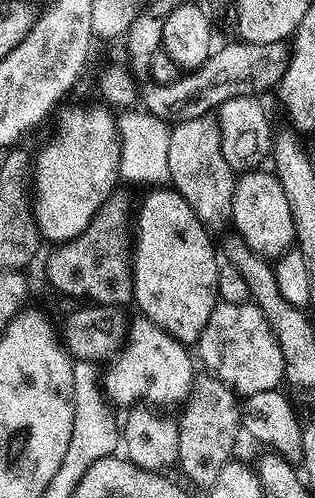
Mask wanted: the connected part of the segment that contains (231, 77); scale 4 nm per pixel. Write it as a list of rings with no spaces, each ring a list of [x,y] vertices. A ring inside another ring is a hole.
[[[286,40],[266,45],[234,42],[221,48],[218,46],[200,67],[180,74],[179,79],[169,85],[161,85],[150,79],[144,80],[144,84],[142,82],[138,86],[140,106],[166,123],[176,123],[208,115],[235,96],[259,95],[261,91],[276,88],[291,59],[290,44]]]

